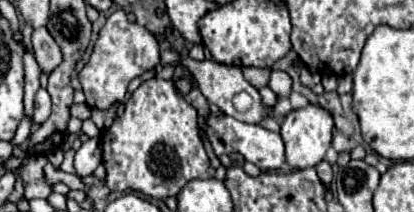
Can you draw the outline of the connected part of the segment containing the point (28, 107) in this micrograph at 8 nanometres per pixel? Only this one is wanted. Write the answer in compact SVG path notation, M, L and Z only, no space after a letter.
M25 49L23 53L23 65L25 65L25 97L23 97L23 105L25 105L25 115L31 117L33 113L33 99L35 93L39 91L39 65L33 57L33 53L29 49Z

